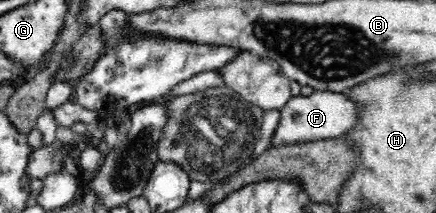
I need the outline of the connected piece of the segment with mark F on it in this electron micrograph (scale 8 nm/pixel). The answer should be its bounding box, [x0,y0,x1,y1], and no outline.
[271,90,356,144]

